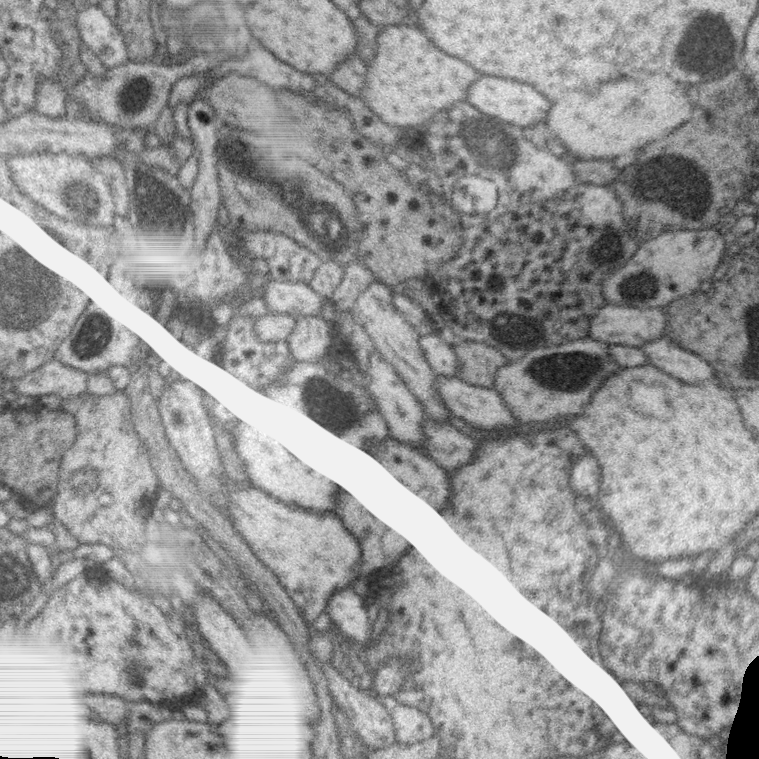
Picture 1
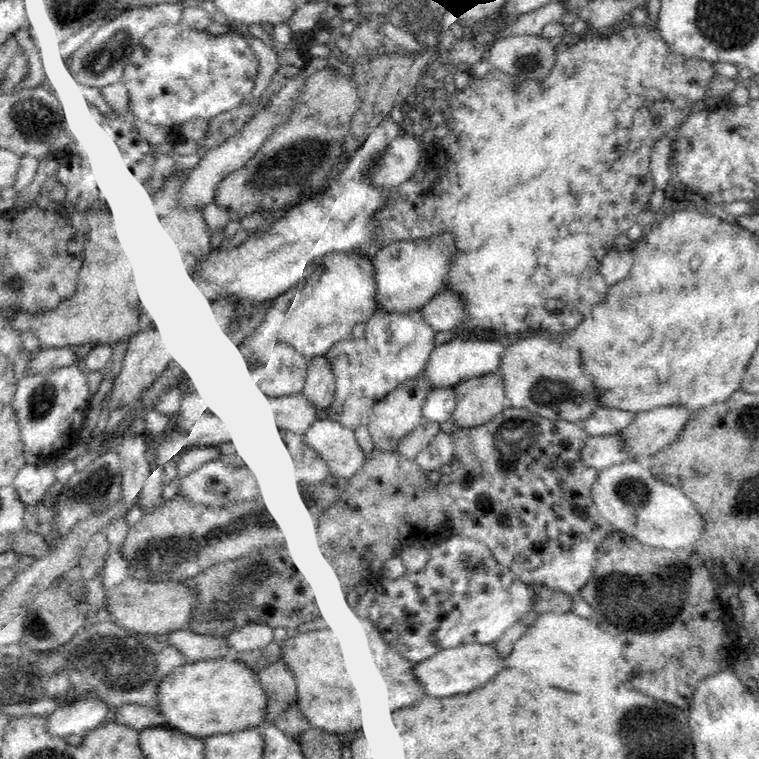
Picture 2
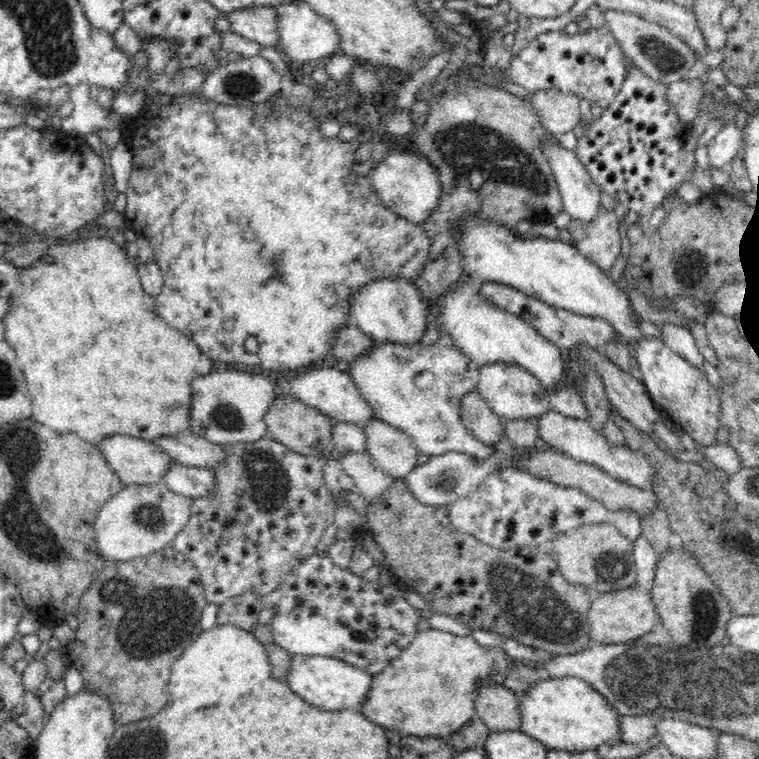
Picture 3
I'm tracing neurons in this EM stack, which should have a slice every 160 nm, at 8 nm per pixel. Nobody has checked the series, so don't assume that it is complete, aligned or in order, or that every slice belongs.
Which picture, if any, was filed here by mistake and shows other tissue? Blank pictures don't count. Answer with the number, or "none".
none

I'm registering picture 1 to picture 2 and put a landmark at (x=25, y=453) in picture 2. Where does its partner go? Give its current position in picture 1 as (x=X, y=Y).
(x=103, y=264)

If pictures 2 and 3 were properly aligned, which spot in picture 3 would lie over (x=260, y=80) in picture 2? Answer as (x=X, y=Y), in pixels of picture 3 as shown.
(x=519, y=70)

